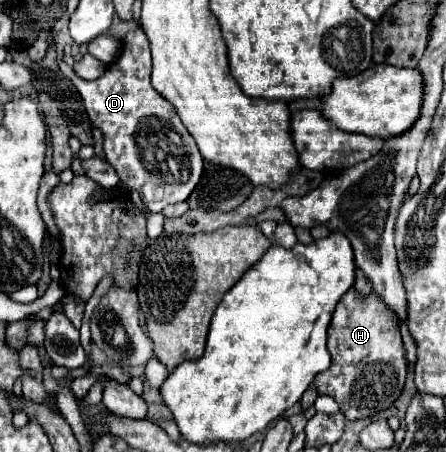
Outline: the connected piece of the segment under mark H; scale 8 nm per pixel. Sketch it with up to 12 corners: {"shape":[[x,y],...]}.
{"shape":[[342,297],[332,365],[314,383],[346,419],[392,407],[406,381],[392,311]]}

